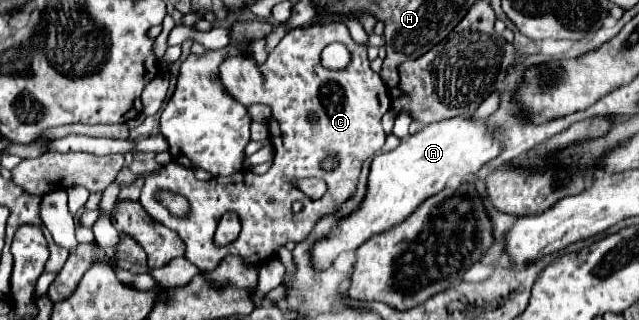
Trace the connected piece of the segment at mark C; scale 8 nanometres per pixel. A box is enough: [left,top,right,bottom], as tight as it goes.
[139,23,391,272]

